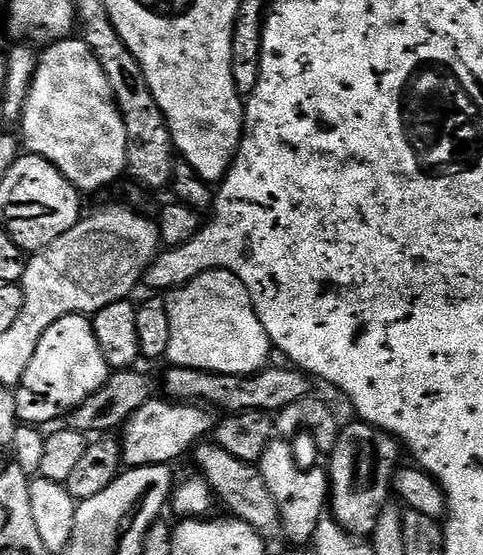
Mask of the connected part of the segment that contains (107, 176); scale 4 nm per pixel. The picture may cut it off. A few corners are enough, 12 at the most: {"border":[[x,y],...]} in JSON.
{"border":[[82,37],[39,57],[21,142],[80,192],[127,168],[109,80]]}

